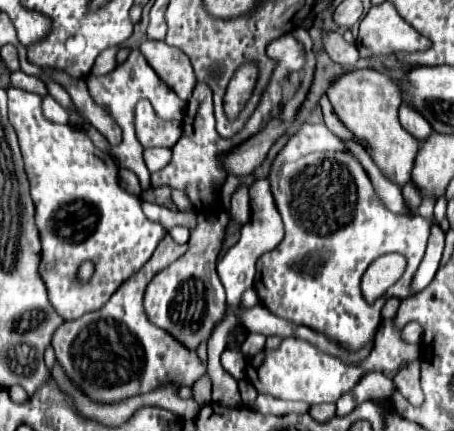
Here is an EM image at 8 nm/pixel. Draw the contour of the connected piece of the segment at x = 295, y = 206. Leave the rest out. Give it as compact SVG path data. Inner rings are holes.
M304 124L304 126L300 128L300 132L298 132L296 136L292 136L292 138L286 142L286 146L282 148L282 152L276 156L276 160L274 160L274 164L272 164L272 170L270 170L270 184L272 184L276 208L278 208L282 220L284 220L286 236L284 236L284 240L280 242L280 246L276 246L276 248L274 248L272 252L268 252L268 254L262 254L260 260L258 260L258 264L256 264L254 290L256 290L258 298L260 298L260 302L262 302L272 314L282 316L282 318L286 318L286 320L290 320L290 322L294 322L294 324L304 324L304 326L308 326L308 328L312 328L312 330L318 330L318 332L326 334L328 338L336 340L336 342L338 342L340 346L344 346L344 348L350 348L350 350L362 348L362 346L364 346L366 342L370 342L372 336L376 334L376 330L378 330L378 326L380 326L380 320L382 320L382 318L380 318L380 310L382 310L384 302L388 300L388 296L398 296L398 298L410 296L410 288L408 288L408 286L410 286L410 280L412 280L412 276L414 276L414 272L416 272L420 260L424 258L426 242L428 242L428 236L430 236L430 222L428 222L426 218L412 218L412 216L392 214L392 212L382 204L382 200L376 196L376 190L374 190L374 186L372 186L372 182L370 182L366 170L362 168L362 164L348 152L346 144L344 144L336 134L332 134L332 132L328 130L326 124ZM388 252L398 252L398 254L402 254L402 256L406 258L406 270L404 270L402 278L400 278L394 286L390 286L374 304L368 304L368 302L364 300L362 292L360 292L360 278L362 278L364 270L370 266L370 262L374 262L378 256L388 254Z

